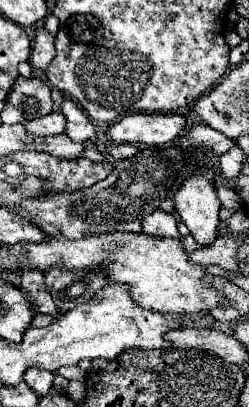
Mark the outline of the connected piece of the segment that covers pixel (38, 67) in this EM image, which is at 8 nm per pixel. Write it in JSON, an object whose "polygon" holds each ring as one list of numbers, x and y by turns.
{"polygon":[[38,26,36,38,34,38,34,48,32,48,32,54,28,58,34,74,40,76,48,68,52,58,54,58,54,36,50,32,46,32,42,26]]}

